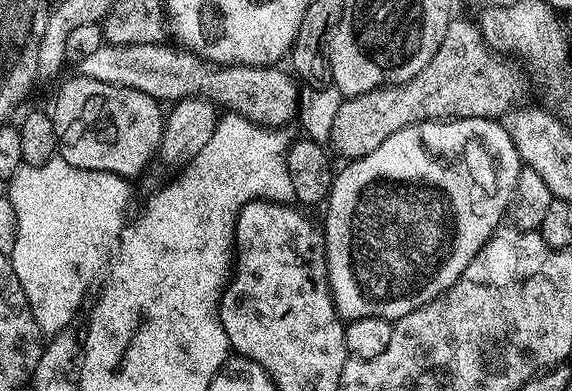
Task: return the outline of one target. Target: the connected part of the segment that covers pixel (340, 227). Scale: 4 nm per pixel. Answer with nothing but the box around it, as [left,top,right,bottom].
[325,118,521,321]

